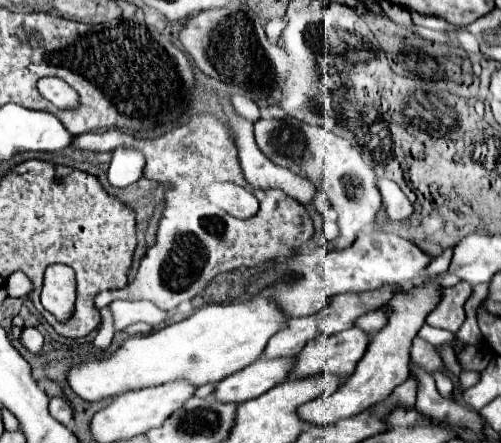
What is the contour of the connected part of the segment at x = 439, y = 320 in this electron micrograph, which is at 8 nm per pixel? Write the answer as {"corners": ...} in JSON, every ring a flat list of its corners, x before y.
{"corners":[[459,282,451,288,443,288,443,298,439,298,439,304,434,310,431,310,431,314,425,318,424,324,457,332,465,320,463,304,469,298,471,290,473,288,465,282]]}

